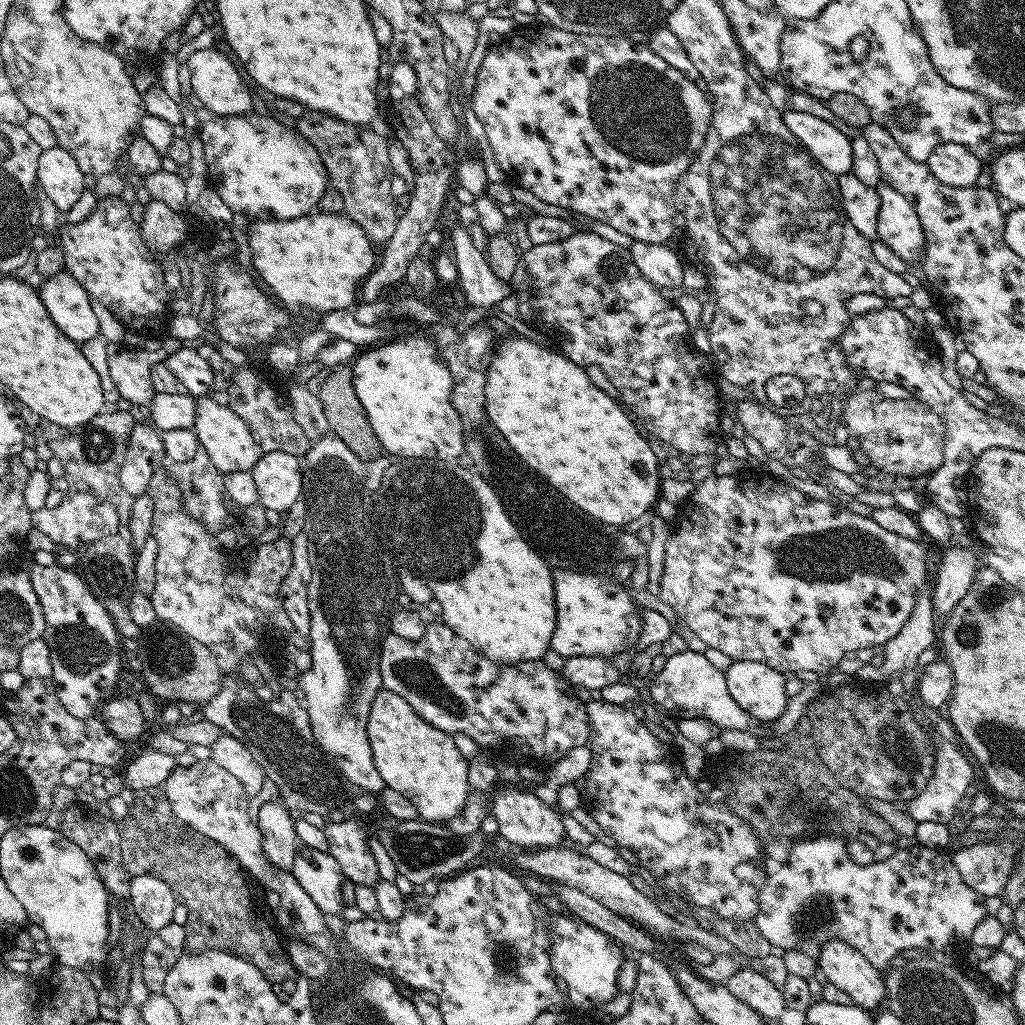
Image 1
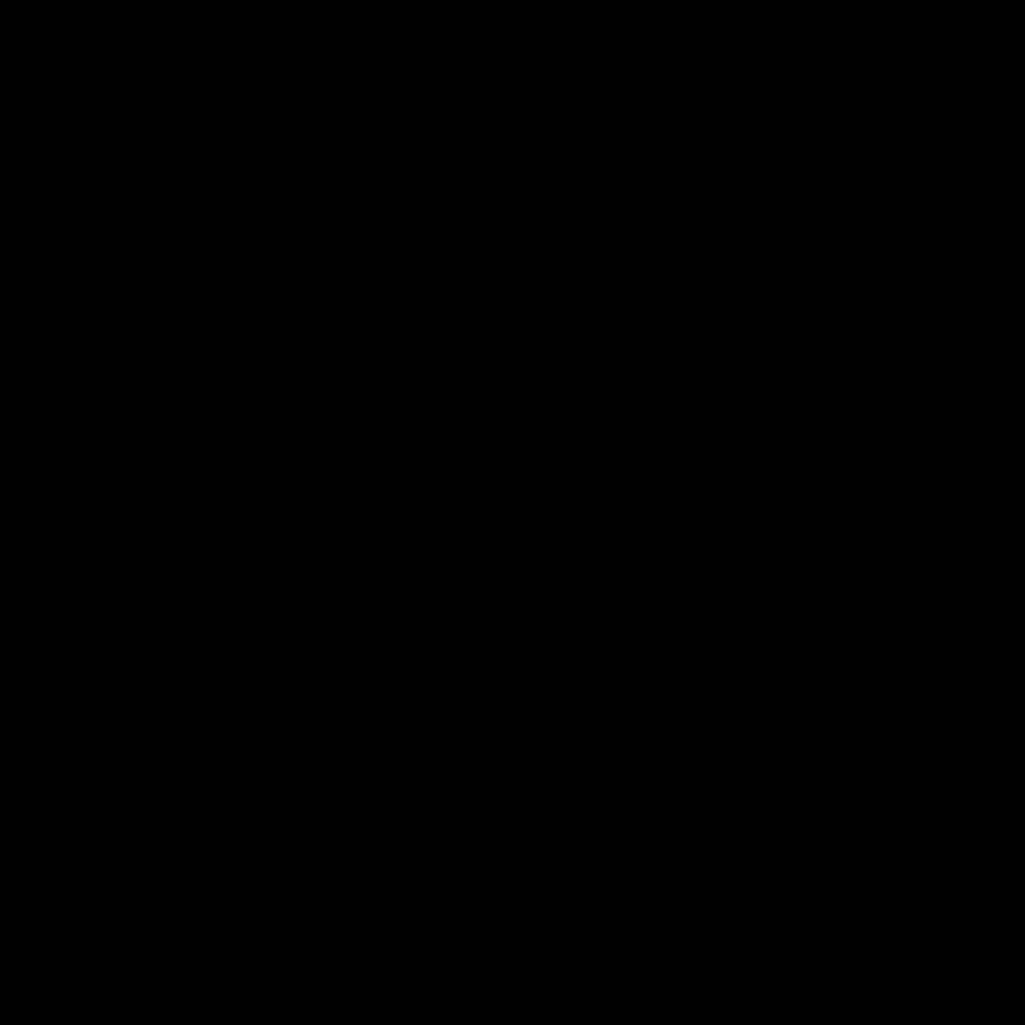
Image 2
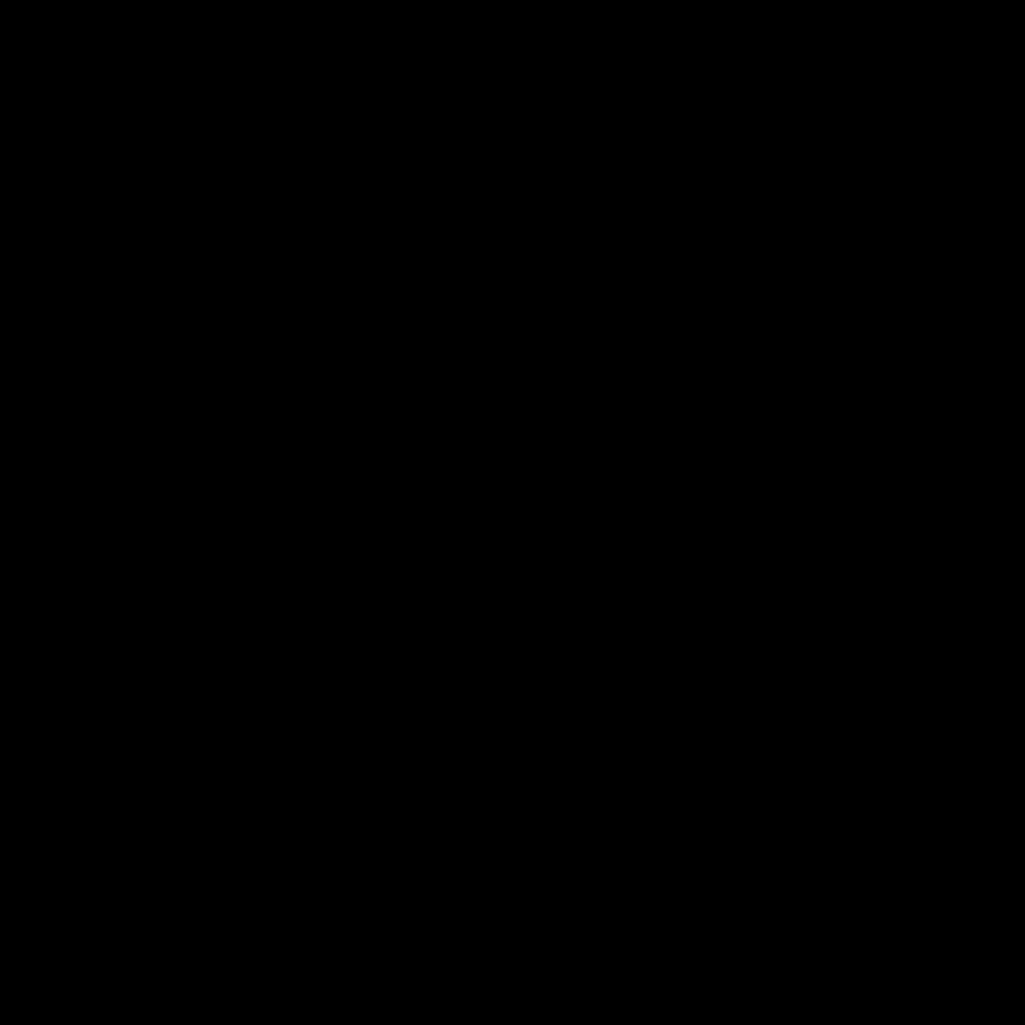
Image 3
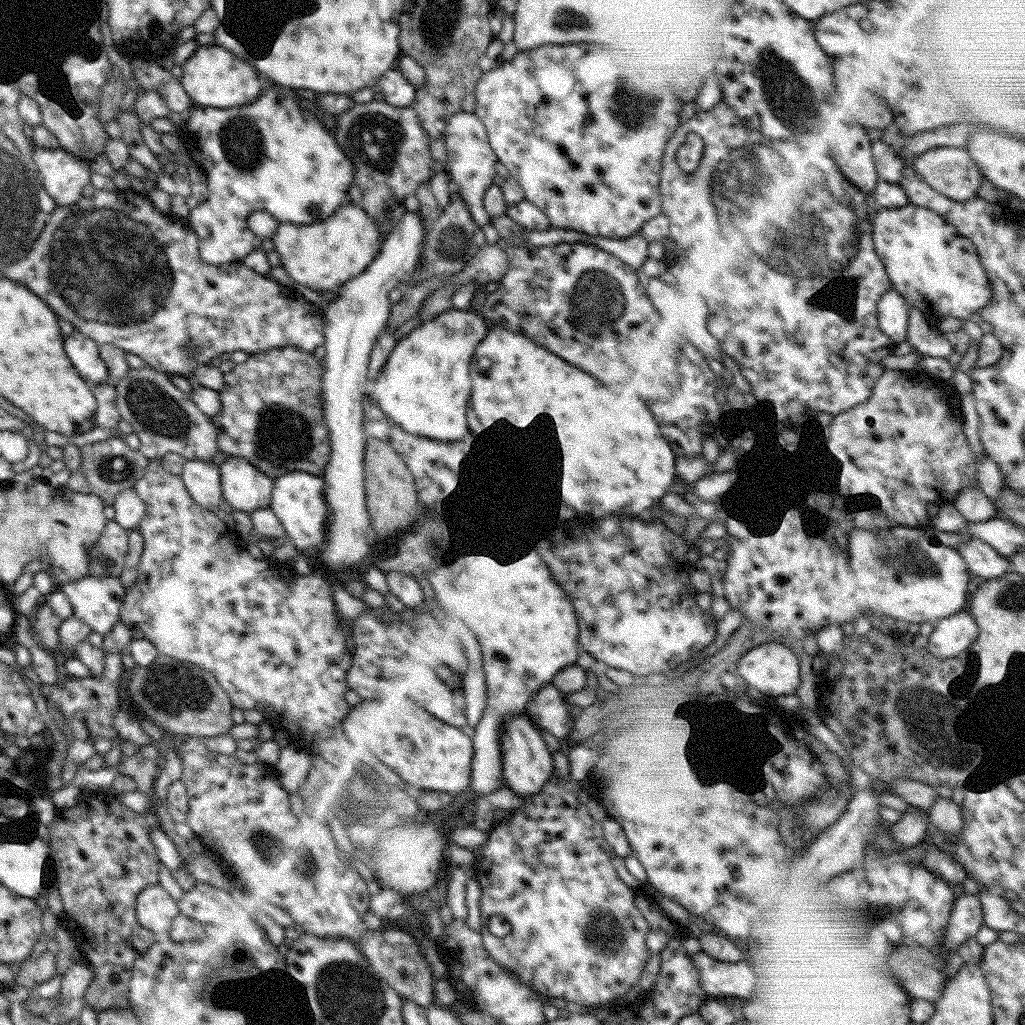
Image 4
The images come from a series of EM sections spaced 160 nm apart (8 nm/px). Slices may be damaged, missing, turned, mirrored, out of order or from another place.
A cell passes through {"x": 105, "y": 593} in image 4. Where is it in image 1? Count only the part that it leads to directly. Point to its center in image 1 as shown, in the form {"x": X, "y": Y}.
{"x": 83, "y": 641}

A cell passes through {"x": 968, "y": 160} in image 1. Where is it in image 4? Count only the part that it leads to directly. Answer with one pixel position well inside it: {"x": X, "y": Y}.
{"x": 949, "y": 171}

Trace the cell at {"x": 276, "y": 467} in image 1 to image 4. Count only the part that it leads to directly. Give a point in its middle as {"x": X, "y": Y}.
{"x": 297, "y": 499}

